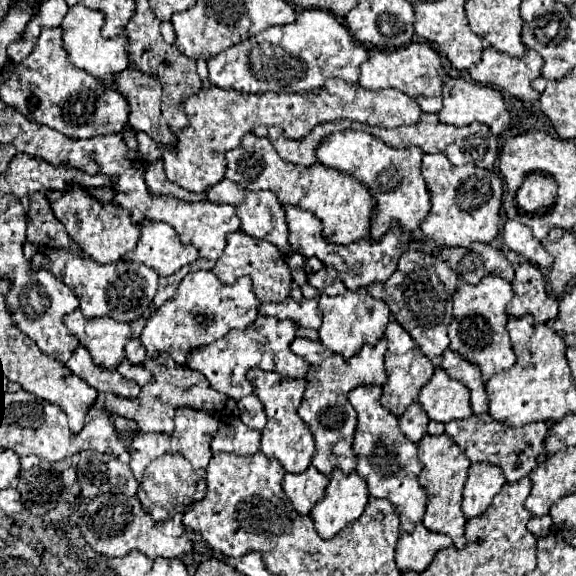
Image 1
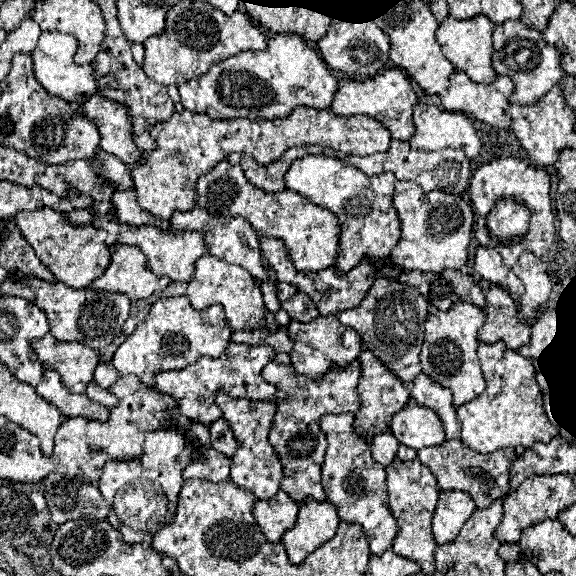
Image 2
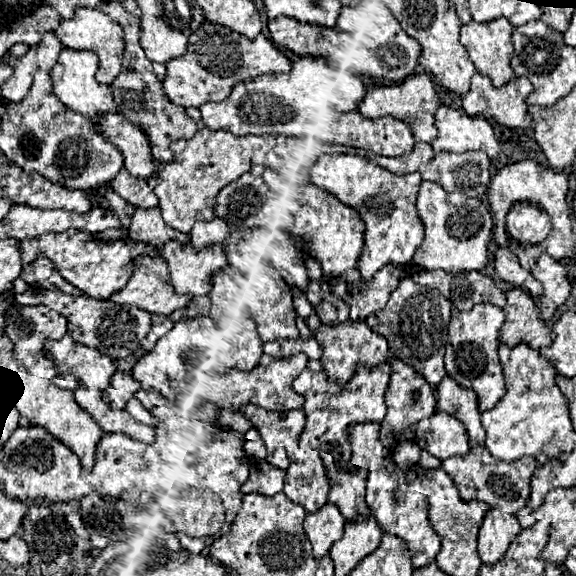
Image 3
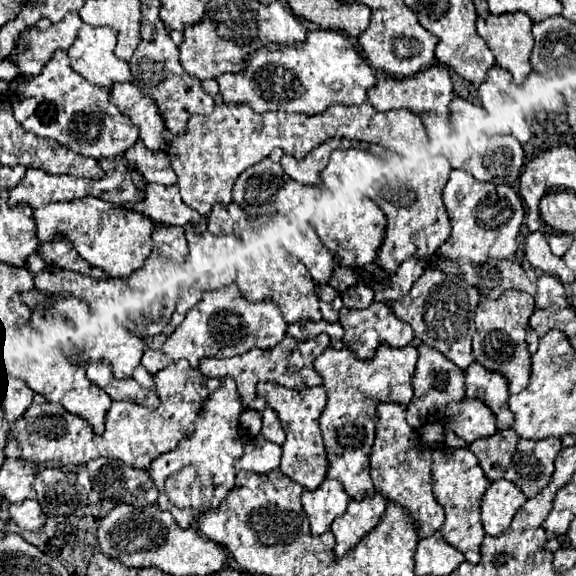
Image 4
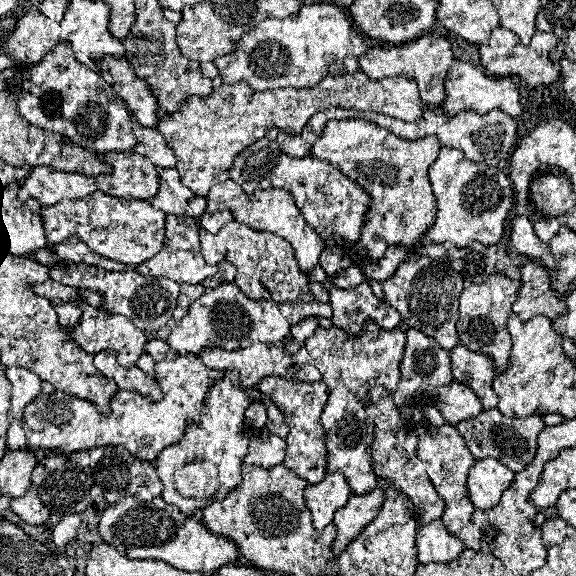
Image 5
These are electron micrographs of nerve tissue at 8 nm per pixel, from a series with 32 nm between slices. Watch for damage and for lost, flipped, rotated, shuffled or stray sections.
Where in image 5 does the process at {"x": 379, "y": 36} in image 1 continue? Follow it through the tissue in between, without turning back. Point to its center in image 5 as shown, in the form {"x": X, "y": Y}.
{"x": 391, "y": 8}

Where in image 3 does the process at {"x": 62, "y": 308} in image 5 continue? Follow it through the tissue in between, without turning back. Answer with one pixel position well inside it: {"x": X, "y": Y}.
{"x": 31, "y": 325}

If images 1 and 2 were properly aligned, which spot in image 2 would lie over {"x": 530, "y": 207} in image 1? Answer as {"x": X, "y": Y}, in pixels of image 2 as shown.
{"x": 502, "y": 234}

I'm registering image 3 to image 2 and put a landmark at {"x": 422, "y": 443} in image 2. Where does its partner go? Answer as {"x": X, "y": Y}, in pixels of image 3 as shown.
{"x": 445, "y": 452}

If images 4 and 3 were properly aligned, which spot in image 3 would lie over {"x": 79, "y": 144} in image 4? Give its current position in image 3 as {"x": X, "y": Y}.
{"x": 63, "y": 177}

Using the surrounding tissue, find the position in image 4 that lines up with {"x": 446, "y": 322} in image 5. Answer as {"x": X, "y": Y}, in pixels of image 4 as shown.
{"x": 462, "y": 337}

